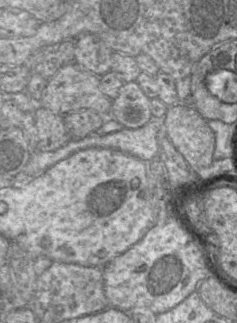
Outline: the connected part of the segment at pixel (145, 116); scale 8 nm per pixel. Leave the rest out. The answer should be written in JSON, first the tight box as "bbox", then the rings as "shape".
{"bbox":[110,81,153,128],"shape":[[[136,81],[124,83],[118,96],[112,100],[110,116],[125,128],[141,128],[153,118],[150,98]]]}

